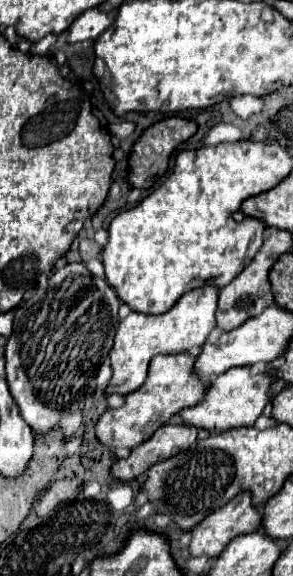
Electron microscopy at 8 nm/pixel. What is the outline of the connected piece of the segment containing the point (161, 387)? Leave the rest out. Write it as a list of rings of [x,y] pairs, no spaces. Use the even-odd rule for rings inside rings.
[[[174,354],[174,356],[156,356],[148,366],[148,376],[144,384],[126,396],[126,402],[116,410],[106,410],[96,422],[96,438],[100,444],[110,448],[117,459],[126,458],[131,450],[144,440],[148,440],[162,424],[166,424],[174,412],[182,408],[190,408],[190,404],[198,404],[202,400],[202,388],[206,384],[192,372],[194,356],[190,354]]]

